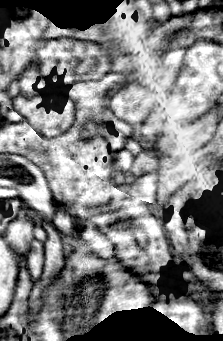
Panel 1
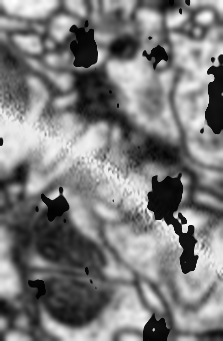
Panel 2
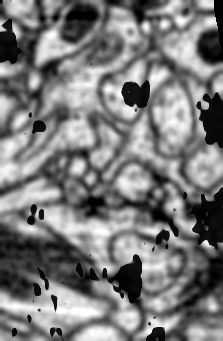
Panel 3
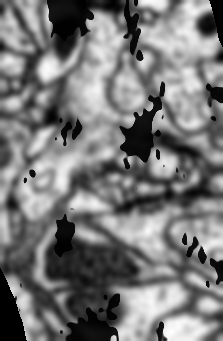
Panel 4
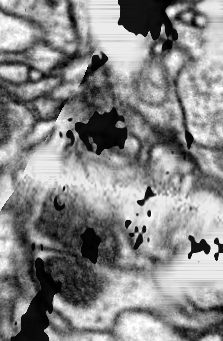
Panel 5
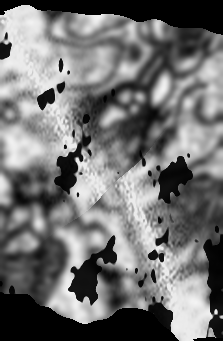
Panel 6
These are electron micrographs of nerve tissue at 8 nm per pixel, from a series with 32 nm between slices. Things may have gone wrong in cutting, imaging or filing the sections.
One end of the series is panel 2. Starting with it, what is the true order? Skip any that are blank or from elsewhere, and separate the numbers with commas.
2, 6, 5, 4, 1, 3

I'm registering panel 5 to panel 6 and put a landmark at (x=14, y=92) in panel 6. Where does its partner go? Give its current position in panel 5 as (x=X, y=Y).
(x=186, y=47)

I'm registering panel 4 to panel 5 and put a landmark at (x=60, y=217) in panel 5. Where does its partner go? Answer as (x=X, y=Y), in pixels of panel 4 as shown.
(x=68, y=256)

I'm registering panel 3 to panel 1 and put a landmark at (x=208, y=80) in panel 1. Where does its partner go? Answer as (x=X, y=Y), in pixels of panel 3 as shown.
(x=147, y=267)

